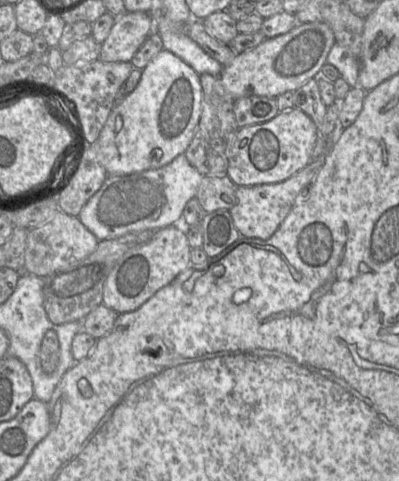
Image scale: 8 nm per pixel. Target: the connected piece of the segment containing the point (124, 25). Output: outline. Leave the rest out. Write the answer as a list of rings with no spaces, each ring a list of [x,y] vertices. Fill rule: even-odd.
[[[142,11],[114,17],[115,23],[101,44],[99,58],[104,62],[131,62],[154,30],[154,17]]]

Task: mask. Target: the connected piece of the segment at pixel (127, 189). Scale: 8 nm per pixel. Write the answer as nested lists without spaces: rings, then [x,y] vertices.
[[[185,153],[160,168],[129,175],[108,175],[77,217],[99,241],[132,232],[159,230],[171,226],[182,216],[186,203],[196,197],[203,177],[189,163]]]

